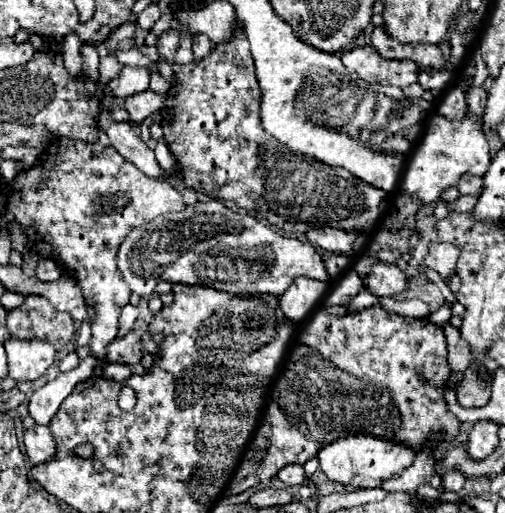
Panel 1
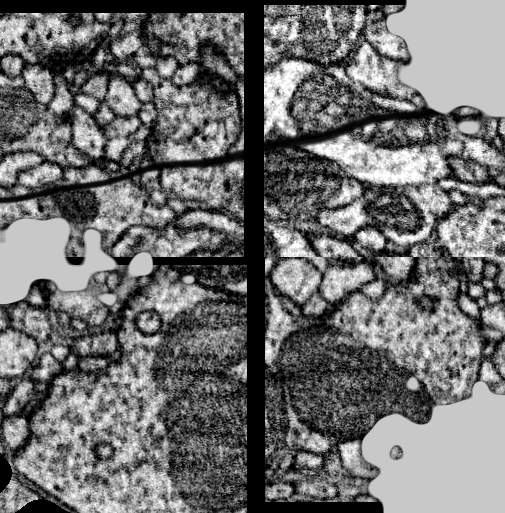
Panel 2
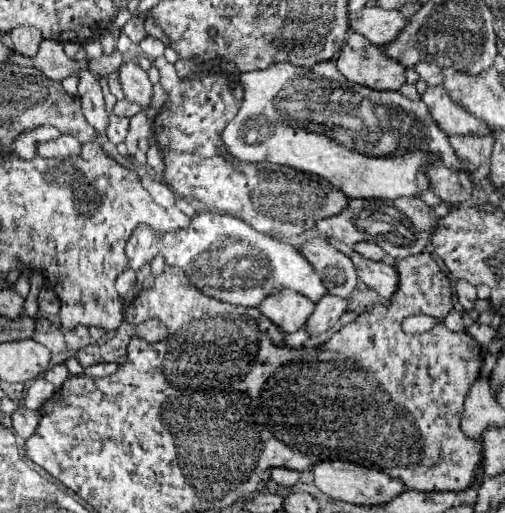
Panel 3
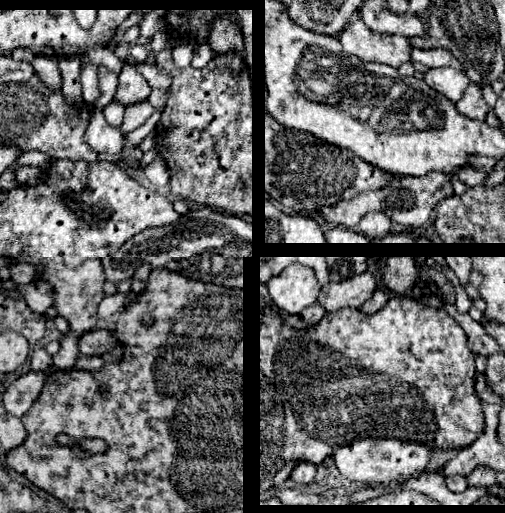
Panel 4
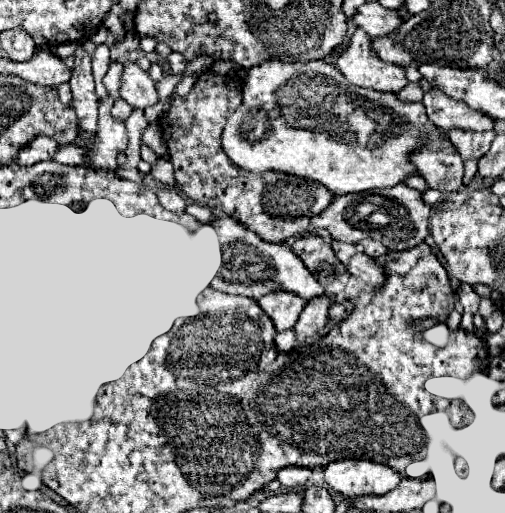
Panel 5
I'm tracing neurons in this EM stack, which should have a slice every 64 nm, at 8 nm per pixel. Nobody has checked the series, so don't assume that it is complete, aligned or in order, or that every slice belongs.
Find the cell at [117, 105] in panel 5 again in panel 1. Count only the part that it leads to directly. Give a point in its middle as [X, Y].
[140, 107]

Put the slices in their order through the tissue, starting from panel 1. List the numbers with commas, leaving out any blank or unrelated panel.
1, 4, 2, 3, 5

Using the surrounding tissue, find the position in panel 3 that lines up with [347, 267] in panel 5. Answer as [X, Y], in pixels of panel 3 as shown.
[353, 270]

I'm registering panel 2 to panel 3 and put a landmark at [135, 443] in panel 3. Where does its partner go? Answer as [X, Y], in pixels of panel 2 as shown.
[124, 447]

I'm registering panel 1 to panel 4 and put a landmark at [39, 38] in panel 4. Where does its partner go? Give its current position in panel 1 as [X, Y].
[41, 26]

